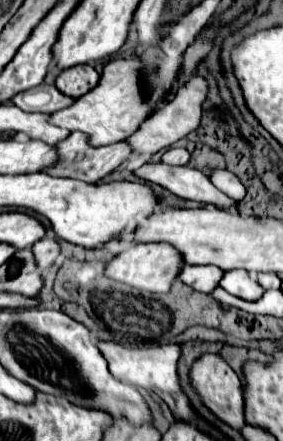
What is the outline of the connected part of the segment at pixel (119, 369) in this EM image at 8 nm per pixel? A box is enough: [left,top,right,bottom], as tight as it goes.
[98,343,192,417]

